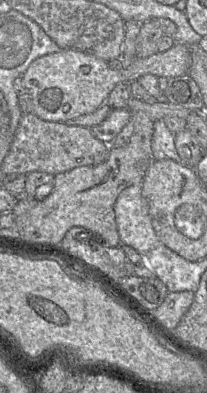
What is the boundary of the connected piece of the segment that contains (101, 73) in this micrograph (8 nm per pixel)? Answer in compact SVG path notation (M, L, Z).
M174 44L165 52L157 52L147 58L135 58L122 70L110 69L107 62L73 49L61 49L35 59L22 75L23 85L32 100L33 114L45 121L64 123L92 113L106 103L110 92L117 84L137 81L146 74L166 78L185 75L190 68L191 57L188 46Z

